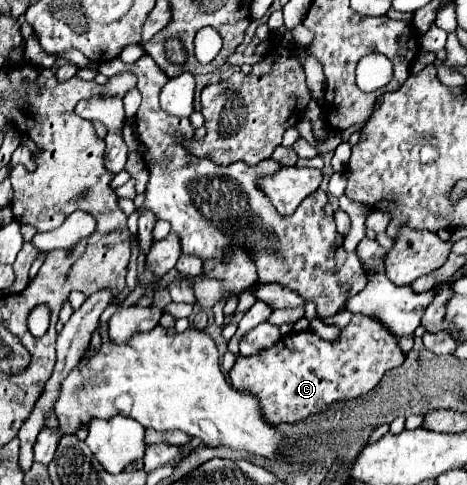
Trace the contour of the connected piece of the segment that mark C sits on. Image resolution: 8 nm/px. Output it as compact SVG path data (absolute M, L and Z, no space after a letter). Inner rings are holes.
M353 314L349 326L345 326L341 330L337 340L323 340L313 330L289 332L275 346L271 346L267 350L261 350L249 358L239 356L233 370L229 372L229 380L231 380L233 388L237 388L241 392L249 392L251 396L255 396L259 400L261 414L271 424L297 422L315 412L321 412L323 408L327 408L329 404L333 404L337 400L357 398L357 396L369 392L373 386L379 384L381 376L387 370L401 366L403 360L405 360L405 354L399 348L399 340L391 332L387 332L385 326L377 324L377 320L373 320L371 316Z

